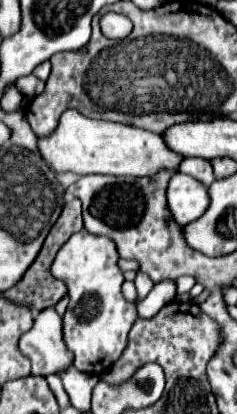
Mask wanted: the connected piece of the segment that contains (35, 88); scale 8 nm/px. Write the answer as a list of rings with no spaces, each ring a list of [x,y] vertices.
[[[28,74],[28,76],[22,76],[16,80],[16,88],[24,96],[38,96],[44,90],[44,82],[40,82],[34,74]]]

